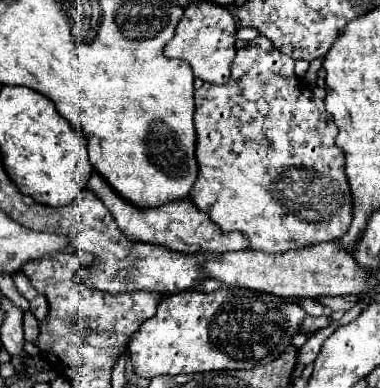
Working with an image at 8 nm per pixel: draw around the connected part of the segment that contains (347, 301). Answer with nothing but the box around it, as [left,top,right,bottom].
[318,296,358,310]

